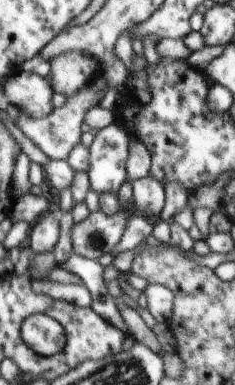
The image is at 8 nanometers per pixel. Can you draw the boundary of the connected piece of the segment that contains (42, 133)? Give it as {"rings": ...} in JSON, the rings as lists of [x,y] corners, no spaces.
{"rings":[[[105,69],[99,73],[97,78],[89,86],[83,88],[78,94],[67,98],[62,107],[55,108],[47,117],[30,118],[25,114],[20,115],[16,120],[18,126],[30,137],[50,158],[56,160],[68,160],[71,152],[82,143],[83,122],[87,112],[99,103],[100,91],[107,87],[105,81]]]}

